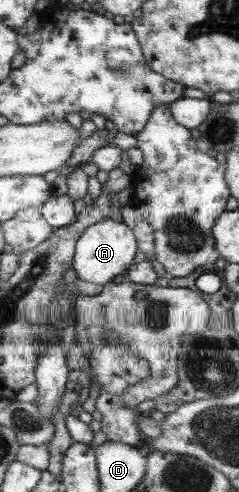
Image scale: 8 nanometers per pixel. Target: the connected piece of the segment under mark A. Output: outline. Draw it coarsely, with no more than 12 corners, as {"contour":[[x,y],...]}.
{"contour":[[110,217],[76,240],[76,277],[104,285],[137,252],[133,231]]}

